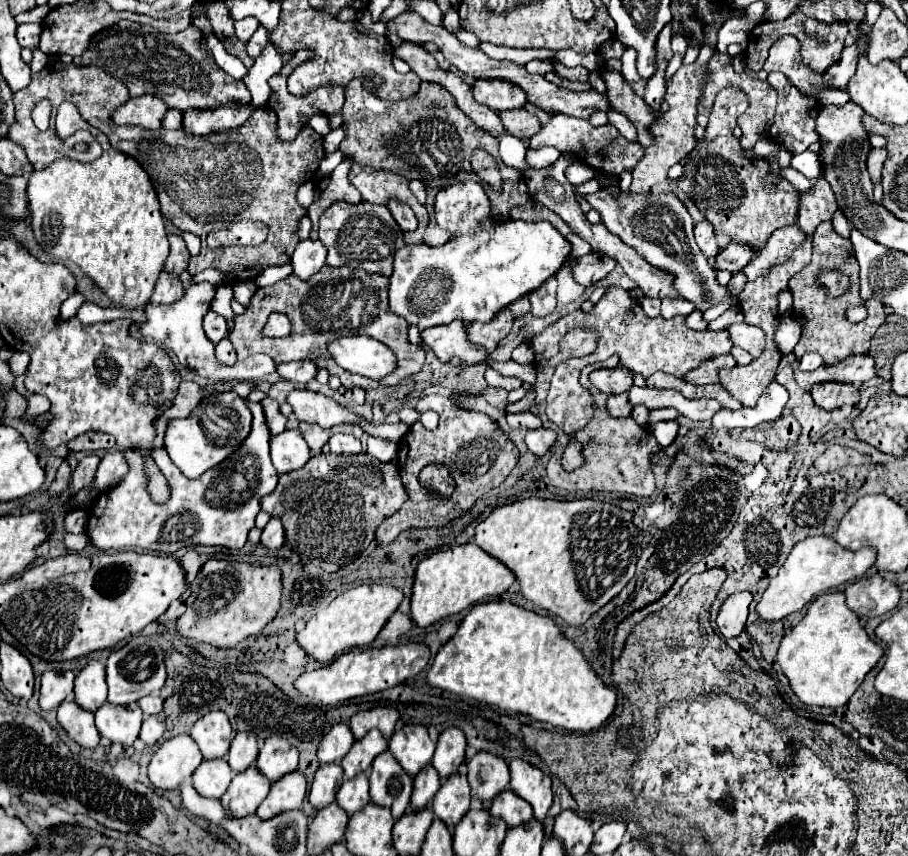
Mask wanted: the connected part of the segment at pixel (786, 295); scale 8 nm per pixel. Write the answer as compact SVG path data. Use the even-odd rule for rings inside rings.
M789 289L781 292L778 296L778 312L779 315L791 314L793 311L793 297Z

